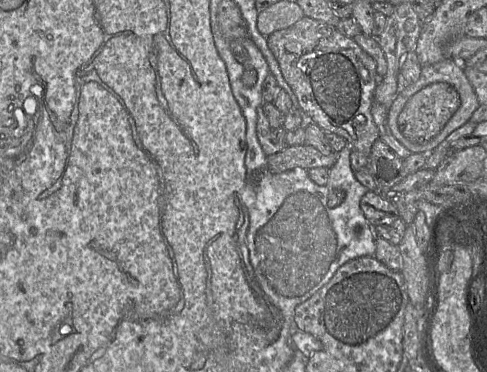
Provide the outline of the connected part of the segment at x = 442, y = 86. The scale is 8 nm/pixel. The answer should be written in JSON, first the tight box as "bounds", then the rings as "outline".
{"bounds":[398,82,460,144],"outline":[[[446,82],[427,85],[414,94],[398,116],[400,132],[411,142],[424,144],[437,136],[460,106],[457,90]]]}

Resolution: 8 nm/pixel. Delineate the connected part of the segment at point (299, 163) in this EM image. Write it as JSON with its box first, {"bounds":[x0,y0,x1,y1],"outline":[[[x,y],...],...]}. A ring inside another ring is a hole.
{"bounds":[266,144,337,174],"outline":[[[308,144],[287,146],[282,151],[267,156],[266,169],[270,173],[278,174],[300,167],[306,170],[312,168],[330,169],[337,160],[337,153],[324,155]]]}

